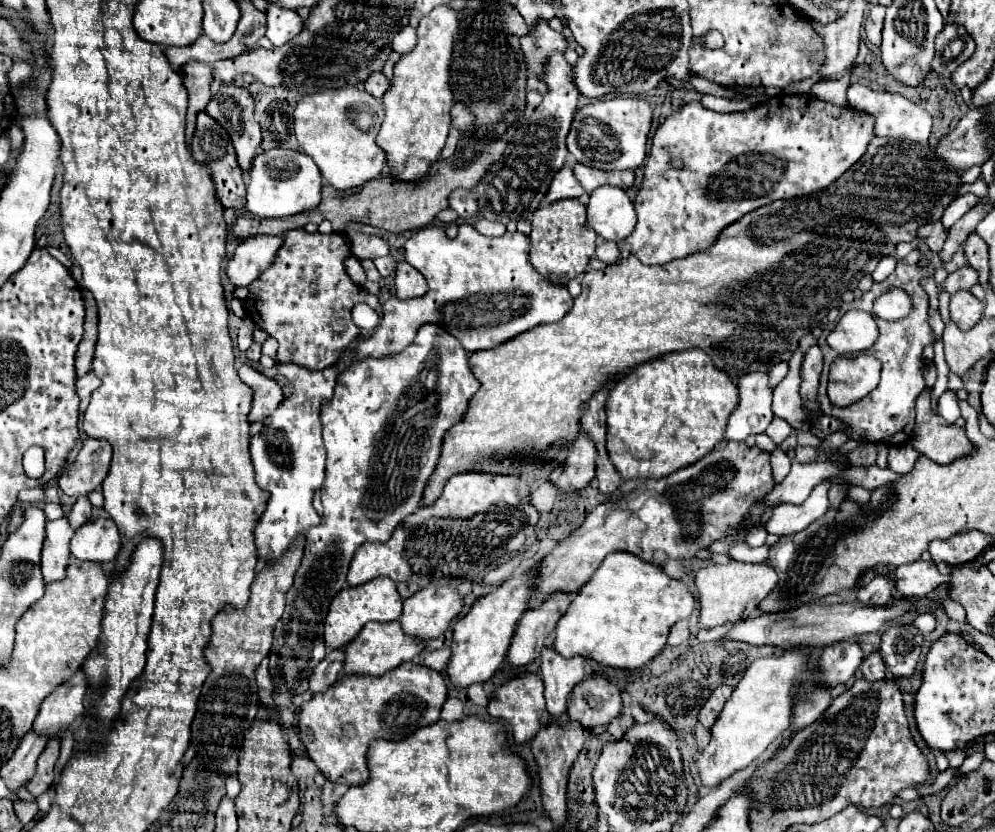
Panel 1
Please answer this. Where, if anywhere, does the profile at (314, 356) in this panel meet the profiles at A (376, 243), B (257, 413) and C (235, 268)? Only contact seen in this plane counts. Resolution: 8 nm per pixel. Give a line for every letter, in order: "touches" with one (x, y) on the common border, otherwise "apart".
A: touches (351, 243)
B: apart
C: touches (272, 262)

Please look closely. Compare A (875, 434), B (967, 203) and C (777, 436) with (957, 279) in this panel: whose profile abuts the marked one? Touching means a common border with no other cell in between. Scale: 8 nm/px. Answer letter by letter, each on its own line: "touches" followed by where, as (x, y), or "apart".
A: touches (958, 268)
B: apart
C: apart

